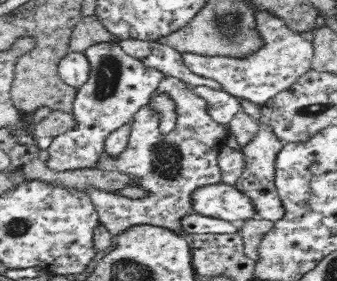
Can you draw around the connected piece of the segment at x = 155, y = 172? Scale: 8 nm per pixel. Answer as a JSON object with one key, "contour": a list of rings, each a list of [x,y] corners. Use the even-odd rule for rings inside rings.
{"contour":[[[164,76],[157,89],[158,95],[168,96],[174,102],[175,127],[169,133],[160,130],[163,122],[161,110],[146,104],[135,115],[129,125],[129,146],[119,158],[105,157],[100,160],[100,169],[122,171],[140,175],[142,188],[150,190],[145,198],[130,199],[116,193],[86,186],[88,197],[94,208],[98,208],[100,218],[113,232],[114,238],[136,226],[162,227],[194,244],[194,235],[184,227],[189,217],[198,215],[194,204],[194,194],[210,184],[222,183],[222,167],[218,157],[228,140],[230,125],[217,122],[209,112],[206,98],[195,92],[195,86],[176,76]]]}

